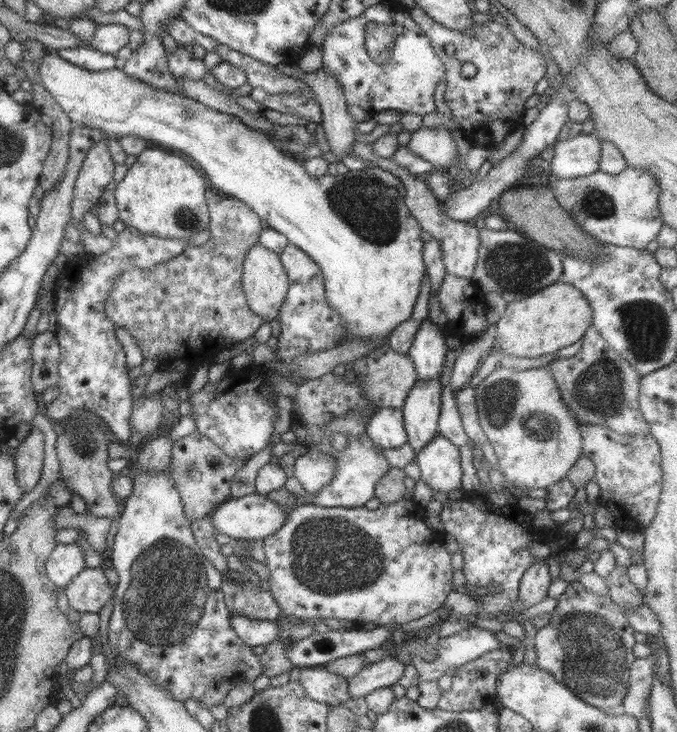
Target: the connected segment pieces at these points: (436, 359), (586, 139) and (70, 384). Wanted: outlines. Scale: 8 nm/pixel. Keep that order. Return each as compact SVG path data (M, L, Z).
M421 321L417 334L413 336L413 343L406 352L413 361L418 380L439 377L448 350L445 340L436 324Z
M579 133L553 144L550 178L579 178L598 169L600 139L593 133Z
M124 226L112 241L112 247L104 254L99 256L91 256L84 254L81 259L70 260L59 272L56 284L53 287L54 307L56 330L53 333L60 355L58 358L58 395L55 400L46 403L43 406L45 416L53 423L59 423L72 414L79 414L88 410L97 418L102 420L106 429L113 436L113 441L119 442L121 445L129 445L133 442L133 432L130 425L130 414L132 409L131 401L131 380L133 379L132 370L125 366L125 355L121 344L116 340L115 328L113 322L107 319L104 311L104 304L107 295L114 287L117 275L121 275L123 271L137 267L137 269L151 269L158 263L163 263L177 257L185 248L189 239L161 239L149 235L141 235L132 227Z

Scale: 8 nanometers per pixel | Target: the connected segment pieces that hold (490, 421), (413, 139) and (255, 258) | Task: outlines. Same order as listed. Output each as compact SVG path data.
M497 367L474 386L474 397L478 423L493 447L504 479L503 486L511 492L551 486L565 478L571 466L582 456L579 422L563 402L547 367L521 371Z
M421 126L409 135L407 143L409 150L420 156L422 162L431 163L435 169L441 169L442 171L448 170L448 164L456 154L453 136L445 127L427 128Z
M257 242L249 248L243 260L242 289L248 307L259 315L262 322L269 323L277 318L277 311L284 301L288 289L288 278L281 265L279 254L267 250Z

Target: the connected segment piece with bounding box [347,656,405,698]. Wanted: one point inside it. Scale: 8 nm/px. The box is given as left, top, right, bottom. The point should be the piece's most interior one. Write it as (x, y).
(386, 672)

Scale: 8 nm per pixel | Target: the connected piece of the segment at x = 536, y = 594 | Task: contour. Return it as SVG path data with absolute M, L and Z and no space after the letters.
M536 558L522 574L518 586L517 598L522 608L528 609L547 598L547 587L550 583L546 558Z

